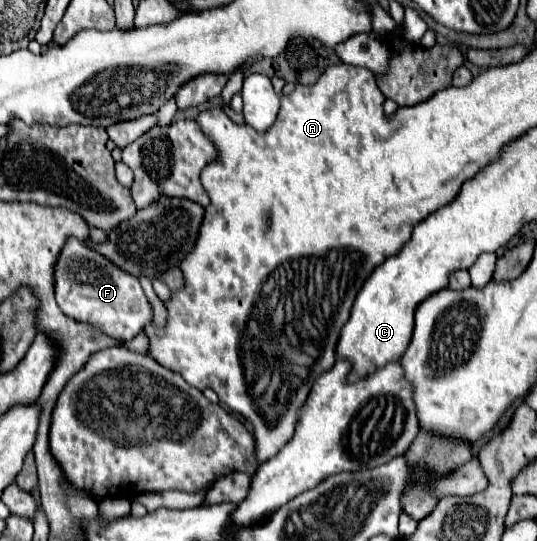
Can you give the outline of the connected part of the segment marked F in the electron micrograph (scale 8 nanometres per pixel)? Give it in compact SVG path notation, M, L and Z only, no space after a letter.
M75 238L65 244L55 266L55 298L69 318L89 322L105 334L123 340L133 340L153 318L153 308L143 294L139 280L131 274L123 274L123 270L111 266L107 258L87 250L87 246Z

